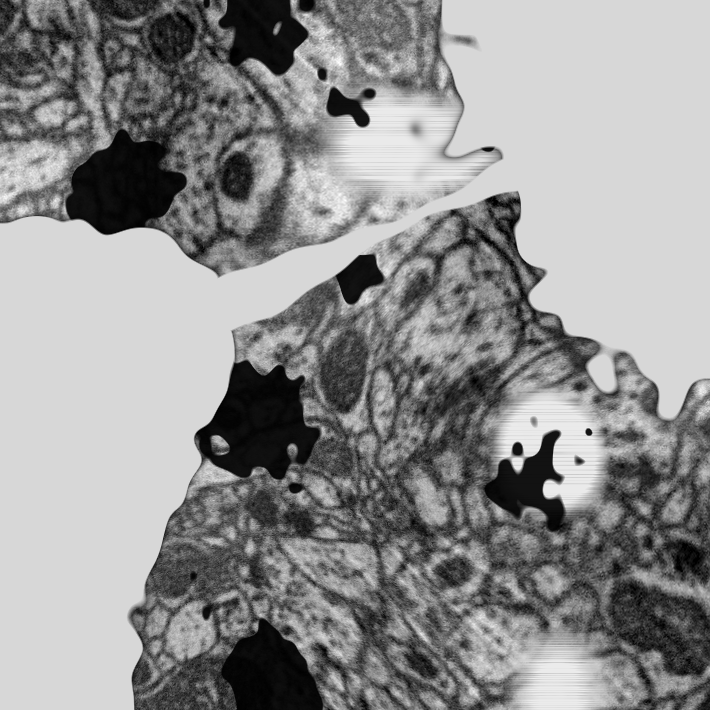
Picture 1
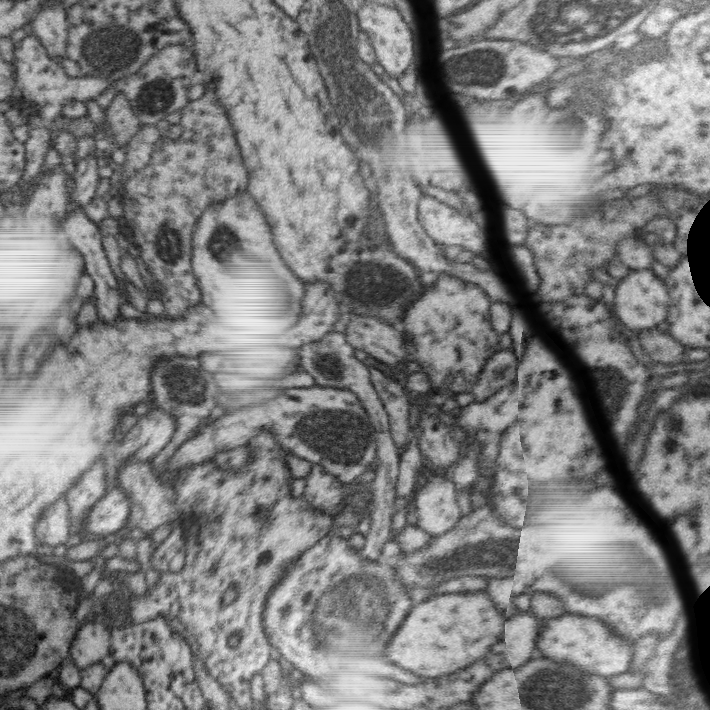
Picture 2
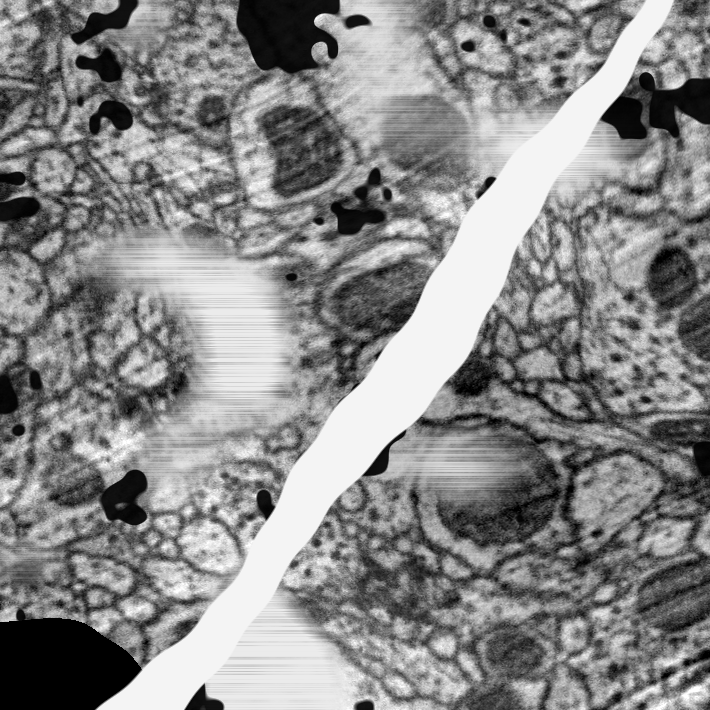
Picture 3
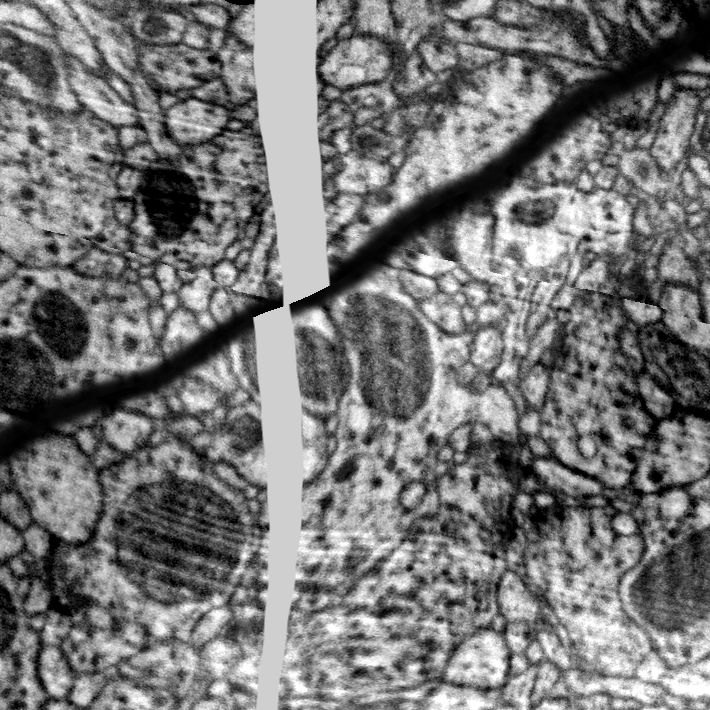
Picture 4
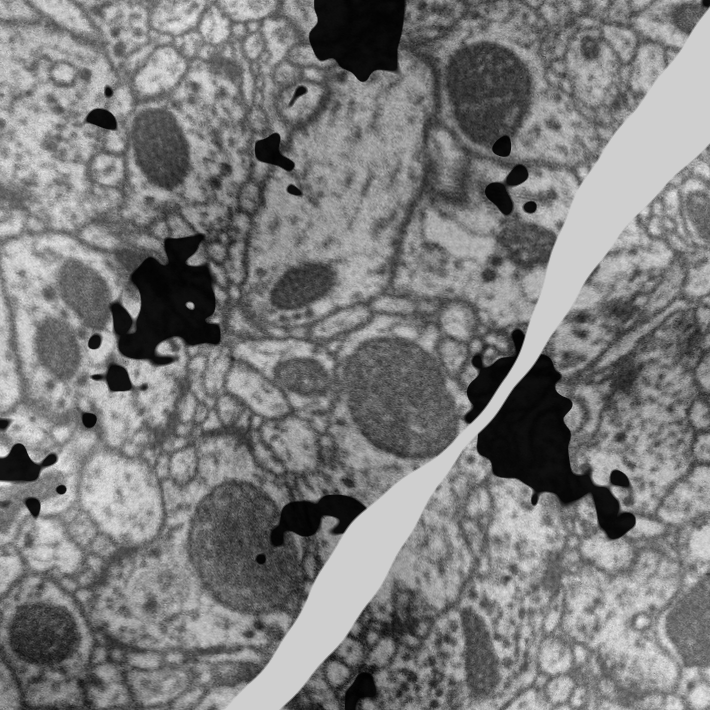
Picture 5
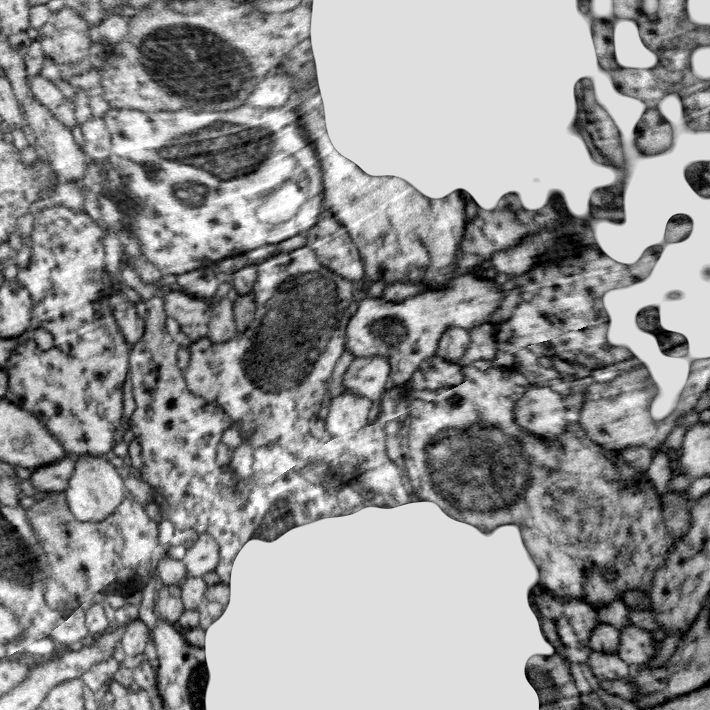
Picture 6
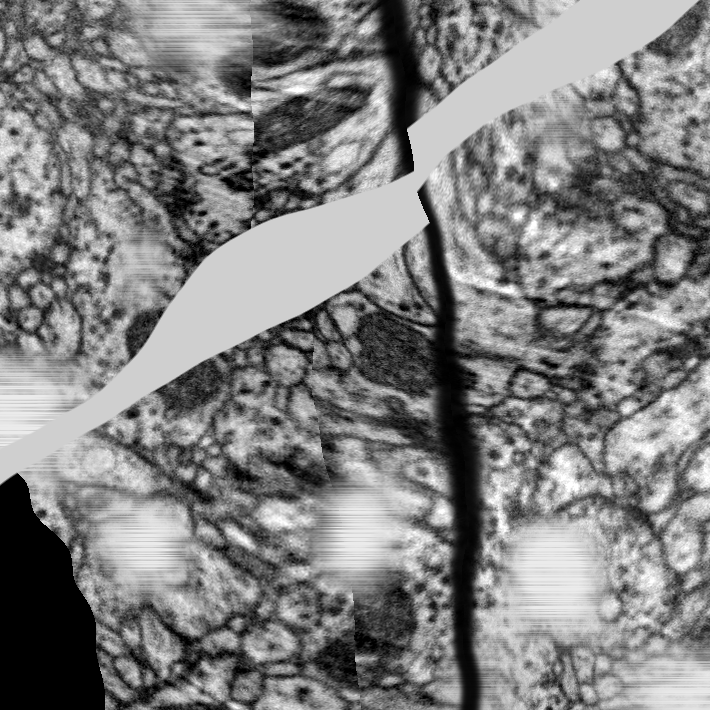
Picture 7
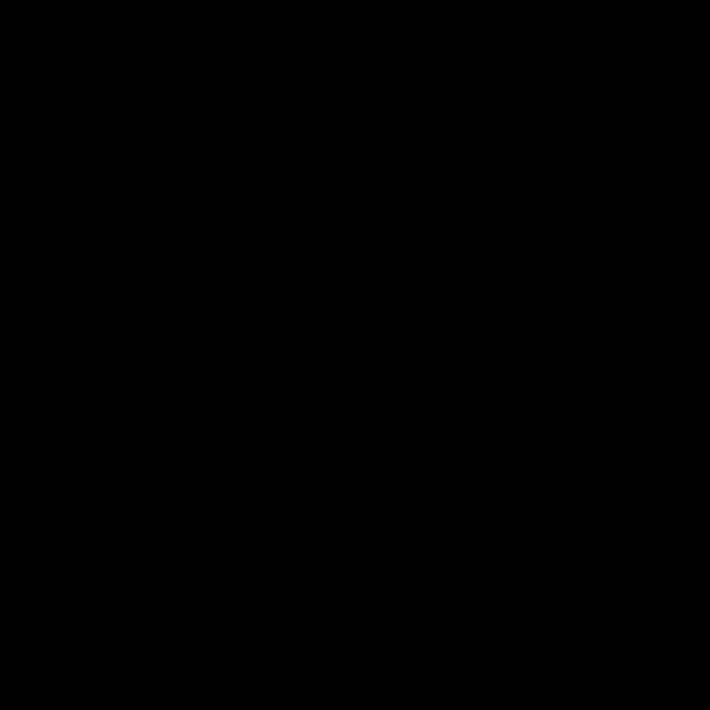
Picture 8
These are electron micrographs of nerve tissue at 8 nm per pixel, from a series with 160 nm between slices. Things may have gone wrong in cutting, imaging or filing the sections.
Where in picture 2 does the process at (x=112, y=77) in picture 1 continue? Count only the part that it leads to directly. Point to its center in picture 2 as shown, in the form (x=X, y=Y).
(x=88, y=169)

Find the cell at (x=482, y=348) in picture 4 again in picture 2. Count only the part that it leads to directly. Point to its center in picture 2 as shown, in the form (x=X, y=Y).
(x=149, y=438)

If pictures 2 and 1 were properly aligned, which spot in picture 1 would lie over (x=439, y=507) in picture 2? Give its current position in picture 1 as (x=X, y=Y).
(x=443, y=514)

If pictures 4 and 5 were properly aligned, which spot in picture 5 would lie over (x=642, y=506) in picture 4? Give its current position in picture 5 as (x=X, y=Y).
(x=672, y=535)

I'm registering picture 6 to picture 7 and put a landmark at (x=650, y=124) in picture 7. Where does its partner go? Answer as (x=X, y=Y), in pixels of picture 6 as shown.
(x=596, y=117)

